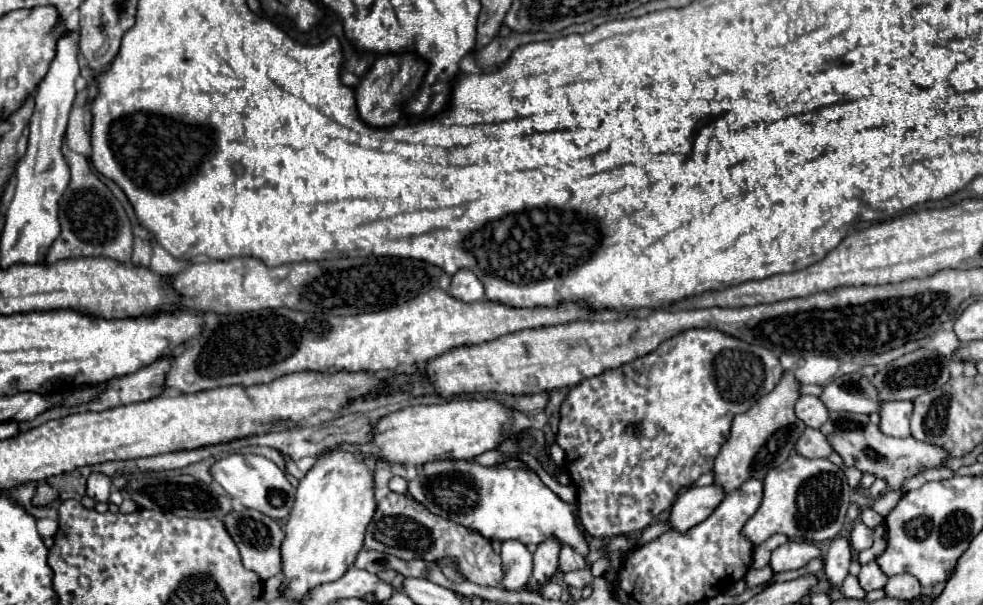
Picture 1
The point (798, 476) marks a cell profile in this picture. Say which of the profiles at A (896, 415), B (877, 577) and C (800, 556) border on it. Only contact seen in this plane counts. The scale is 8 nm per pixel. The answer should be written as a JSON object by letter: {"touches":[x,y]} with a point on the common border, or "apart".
{"A":"apart","B":"apart","C":{"touches":[803,540]}}

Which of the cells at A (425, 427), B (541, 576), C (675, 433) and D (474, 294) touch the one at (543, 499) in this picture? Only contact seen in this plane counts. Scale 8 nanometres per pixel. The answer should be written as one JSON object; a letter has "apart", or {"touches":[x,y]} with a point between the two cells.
{"A":{"touches":[446,459]},"B":{"touches":[547,540]},"C":{"touches":[578,518]},"D":"apart"}

